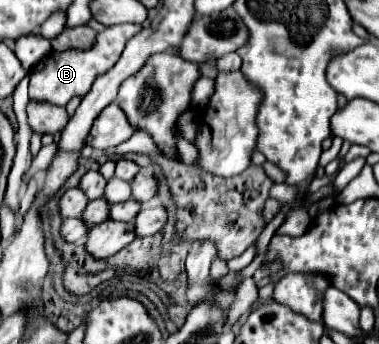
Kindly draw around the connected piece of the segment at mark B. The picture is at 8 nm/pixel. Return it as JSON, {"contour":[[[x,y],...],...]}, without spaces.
{"contour":[[[119,24],[111,26],[105,32],[97,34],[97,42],[89,50],[69,50],[63,54],[49,54],[47,60],[43,60],[39,66],[31,70],[31,82],[29,82],[29,98],[37,102],[47,102],[55,106],[65,106],[73,96],[85,96],[93,84],[93,80],[107,72],[115,60],[119,60],[119,54],[123,52],[125,42],[135,36],[141,30],[139,24]]]}

